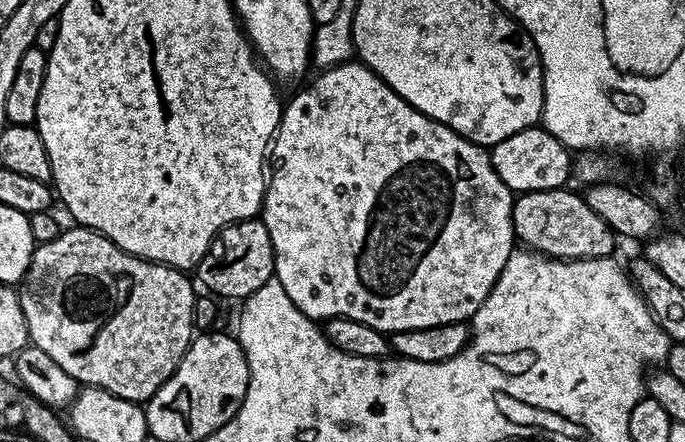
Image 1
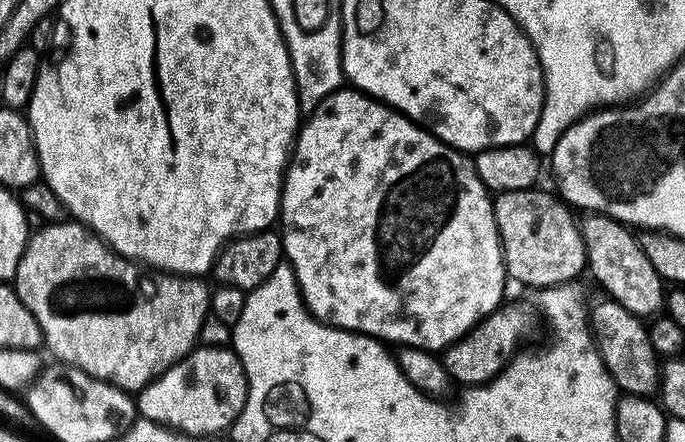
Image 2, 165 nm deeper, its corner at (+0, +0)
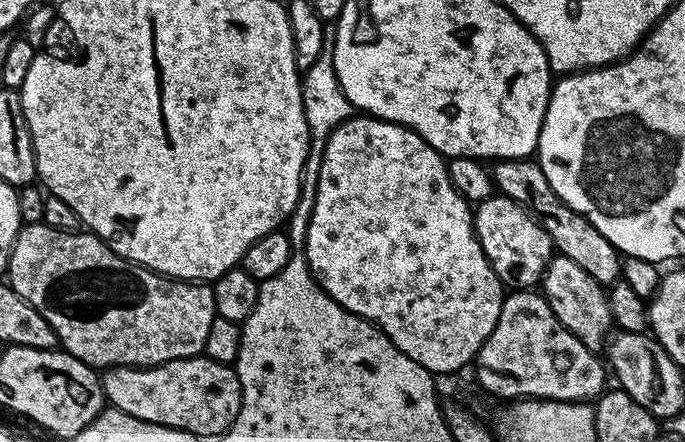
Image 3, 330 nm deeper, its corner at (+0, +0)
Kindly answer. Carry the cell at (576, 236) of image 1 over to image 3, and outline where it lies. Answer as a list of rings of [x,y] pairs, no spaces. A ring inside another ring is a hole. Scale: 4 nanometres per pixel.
[[[499,194],[487,196],[486,199],[475,205],[474,227],[478,242],[501,284],[512,290],[532,290],[541,283],[544,270],[554,255],[552,239],[550,234],[546,234],[546,230],[540,225],[540,221],[527,211],[523,204],[515,204],[508,196]]]

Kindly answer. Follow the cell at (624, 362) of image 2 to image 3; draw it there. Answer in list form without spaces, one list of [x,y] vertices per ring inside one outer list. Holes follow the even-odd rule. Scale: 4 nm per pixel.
[[[553,255],[542,277],[542,295],[548,299],[548,305],[554,310],[558,322],[562,322],[562,326],[566,326],[566,330],[575,334],[587,348],[596,350],[600,343],[600,347],[605,343],[608,328],[613,327],[608,294],[605,285],[586,274],[582,266],[568,256]]]

